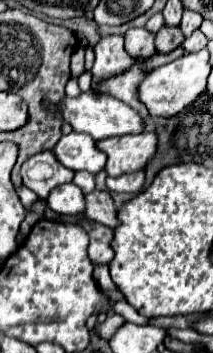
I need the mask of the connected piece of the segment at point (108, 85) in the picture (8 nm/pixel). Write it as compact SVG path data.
M135 58L133 66L127 72L117 74L117 76L109 76L109 78L97 82L97 88L99 88L99 92L117 96L121 102L125 102L135 112L139 112L139 116L143 120L147 120L149 112L147 112L145 104L139 100L139 84L147 76L147 70L143 70L143 62L145 62L145 58Z

